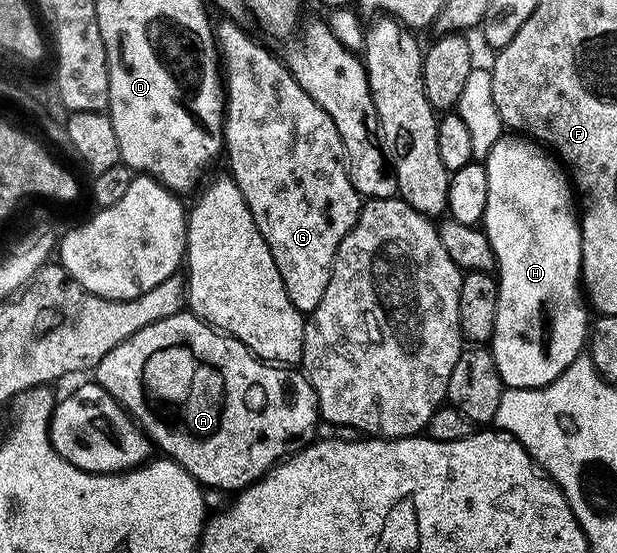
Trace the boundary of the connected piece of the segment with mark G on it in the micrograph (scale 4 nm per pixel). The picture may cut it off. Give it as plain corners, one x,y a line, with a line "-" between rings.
223,17
214,24
215,41
219,49
221,70
225,76
225,110
223,113
223,145
225,148
225,160
231,166
230,174
237,186
241,189
241,197
245,197
245,205
249,205
249,213
253,213
253,221
257,221
257,229
261,229
261,237
265,237
265,245
269,245
269,253
273,253
273,261
277,261
277,273
281,273
281,281
285,281
285,293
289,293
289,301
298,311
310,313
321,305
321,297
325,297
325,285
329,285
329,277
333,269
333,261
345,233
353,229
353,225
359,216
361,196
357,189
353,189
353,181
349,181
347,172
347,160
343,154
343,142
341,133
337,133
337,125
333,125
333,117
297,85
297,81
291,76
291,70
282,58
279,59
267,47
262,47
255,39
250,39
243,32
243,23
230,17

